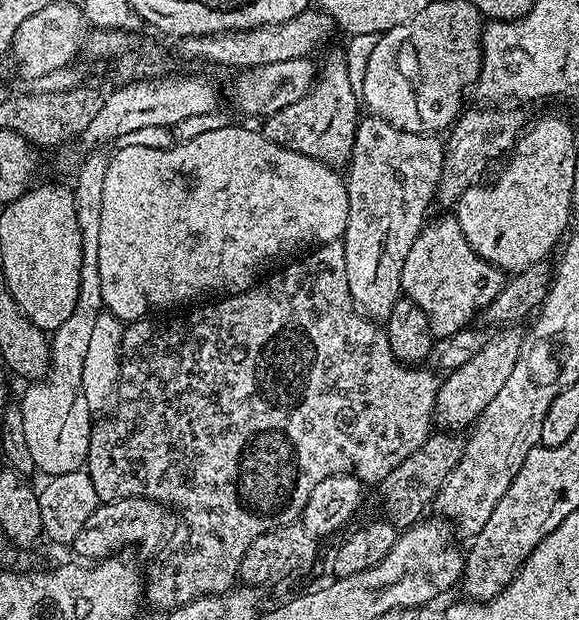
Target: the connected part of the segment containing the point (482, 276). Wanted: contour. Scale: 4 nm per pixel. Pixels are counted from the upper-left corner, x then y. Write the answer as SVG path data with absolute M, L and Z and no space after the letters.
M454 216L428 221L422 232L413 240L413 248L409 248L409 256L405 256L405 268L401 272L401 290L411 298L427 314L429 328L435 338L447 338L459 330L466 330L477 315L484 311L489 303L502 292L505 283L504 271L489 264L465 240L465 232L461 232L461 224Z

